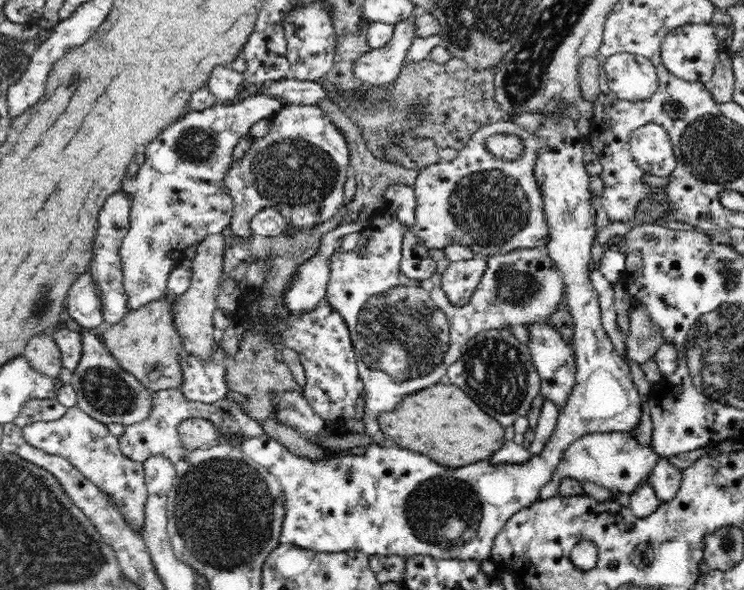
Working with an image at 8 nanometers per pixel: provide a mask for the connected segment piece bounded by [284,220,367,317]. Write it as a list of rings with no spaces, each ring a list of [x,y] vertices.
[[[366,221],[348,222],[338,226],[332,232],[328,232],[322,236],[320,240],[320,247],[317,248],[316,254],[310,258],[305,259],[297,265],[296,278],[292,278],[290,288],[284,294],[284,306],[288,310],[288,315],[292,317],[302,316],[306,312],[311,312],[319,302],[326,298],[328,282],[331,276],[330,272],[330,258],[335,254],[341,246],[342,237],[350,233],[360,233],[367,225]]]

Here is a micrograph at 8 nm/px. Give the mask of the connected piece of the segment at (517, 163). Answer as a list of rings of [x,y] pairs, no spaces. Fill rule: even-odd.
[[[504,119],[479,128],[471,141],[458,150],[458,155],[452,161],[438,161],[421,168],[412,186],[417,202],[412,235],[418,239],[419,245],[428,250],[444,250],[446,246],[456,244],[470,248],[476,256],[484,258],[546,245],[549,241],[546,238],[549,235],[548,222],[543,211],[541,187],[533,177],[533,163],[537,159],[537,148],[540,146],[536,137],[527,135],[520,126]],[[494,134],[515,134],[523,142],[521,155],[513,161],[506,161],[490,153],[484,142]]]

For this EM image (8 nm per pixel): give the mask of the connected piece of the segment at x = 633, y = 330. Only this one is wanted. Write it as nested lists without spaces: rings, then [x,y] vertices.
[[[632,306],[630,314],[629,333],[626,335],[626,362],[636,362],[639,365],[653,360],[664,344],[661,329],[649,320],[648,313],[641,306]]]

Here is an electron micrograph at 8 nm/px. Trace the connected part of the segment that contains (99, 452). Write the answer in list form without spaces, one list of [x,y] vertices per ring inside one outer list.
[[[77,406],[70,407],[62,418],[53,421],[31,422],[21,428],[22,444],[43,450],[48,454],[67,458],[88,480],[95,482],[118,504],[131,525],[140,531],[145,521],[145,485],[143,461],[134,462],[124,456],[119,438],[110,433],[108,425],[98,422]]]

